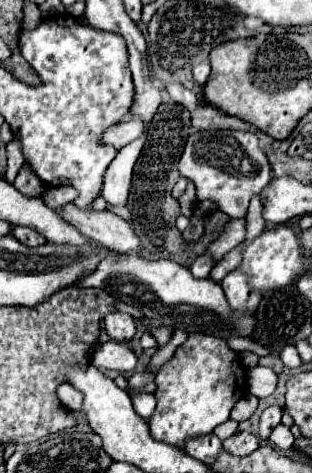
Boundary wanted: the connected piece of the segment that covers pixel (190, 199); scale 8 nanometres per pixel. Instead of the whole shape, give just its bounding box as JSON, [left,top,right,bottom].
[178,180,196,218]

